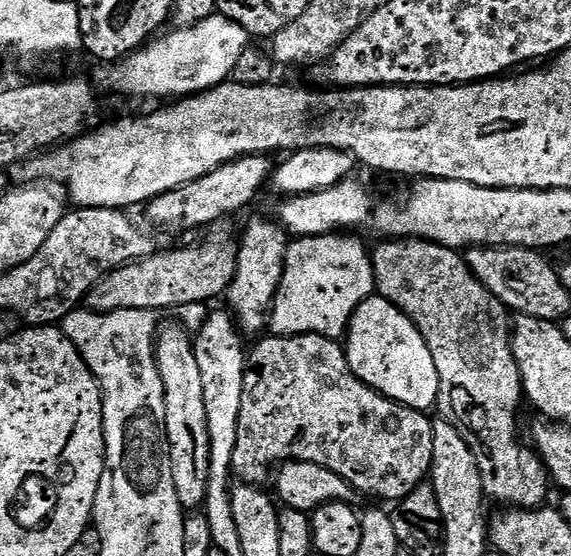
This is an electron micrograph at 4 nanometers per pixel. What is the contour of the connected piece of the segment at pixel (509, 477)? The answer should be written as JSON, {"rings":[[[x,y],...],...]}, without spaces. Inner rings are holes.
{"rings":[[[387,238],[379,243],[383,244],[371,252],[378,295],[407,315],[421,338],[425,338],[425,346],[429,346],[429,354],[433,354],[433,366],[437,366],[438,411],[443,411],[440,413],[458,428],[469,450],[475,452],[484,493],[490,499],[492,496],[499,506],[540,507],[546,501],[543,499],[547,496],[549,477],[538,451],[527,449],[519,441],[519,420],[515,411],[519,408],[519,400],[521,404],[523,376],[511,349],[513,320],[508,308],[472,274],[466,259],[456,249],[414,238]]]}

